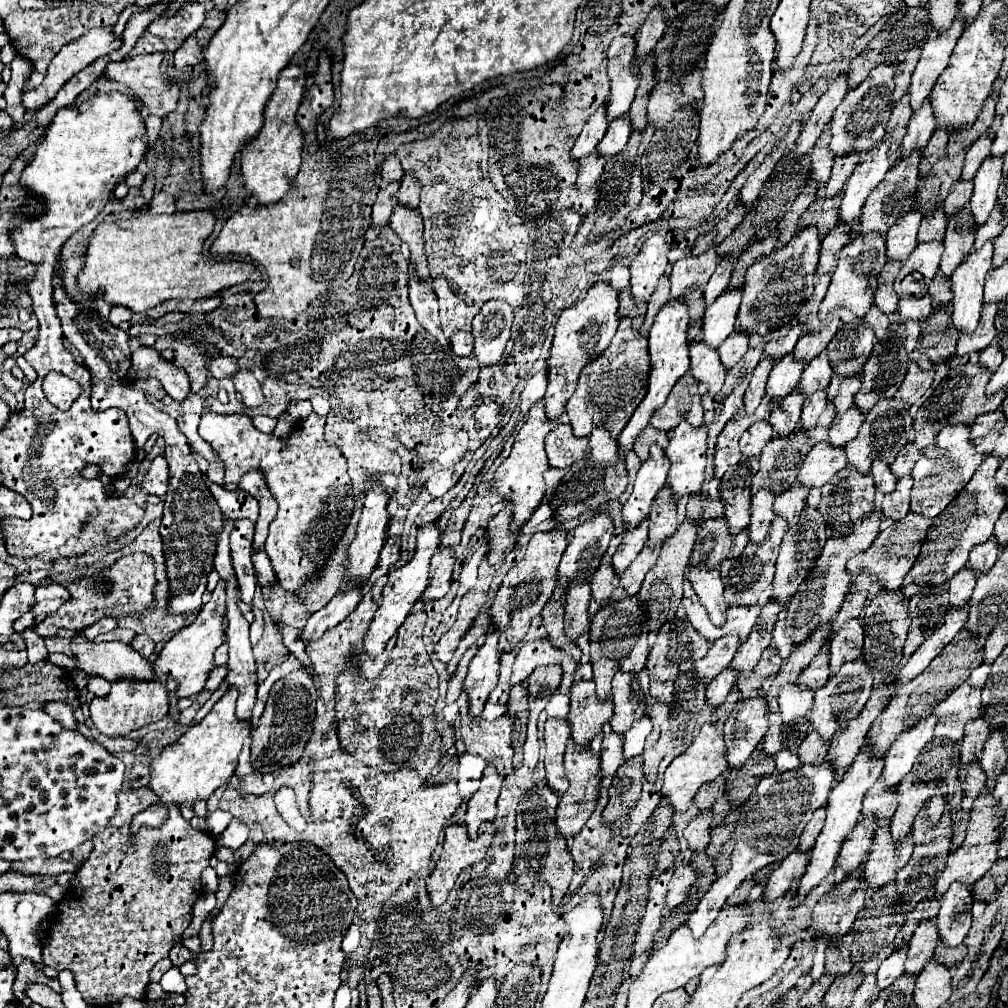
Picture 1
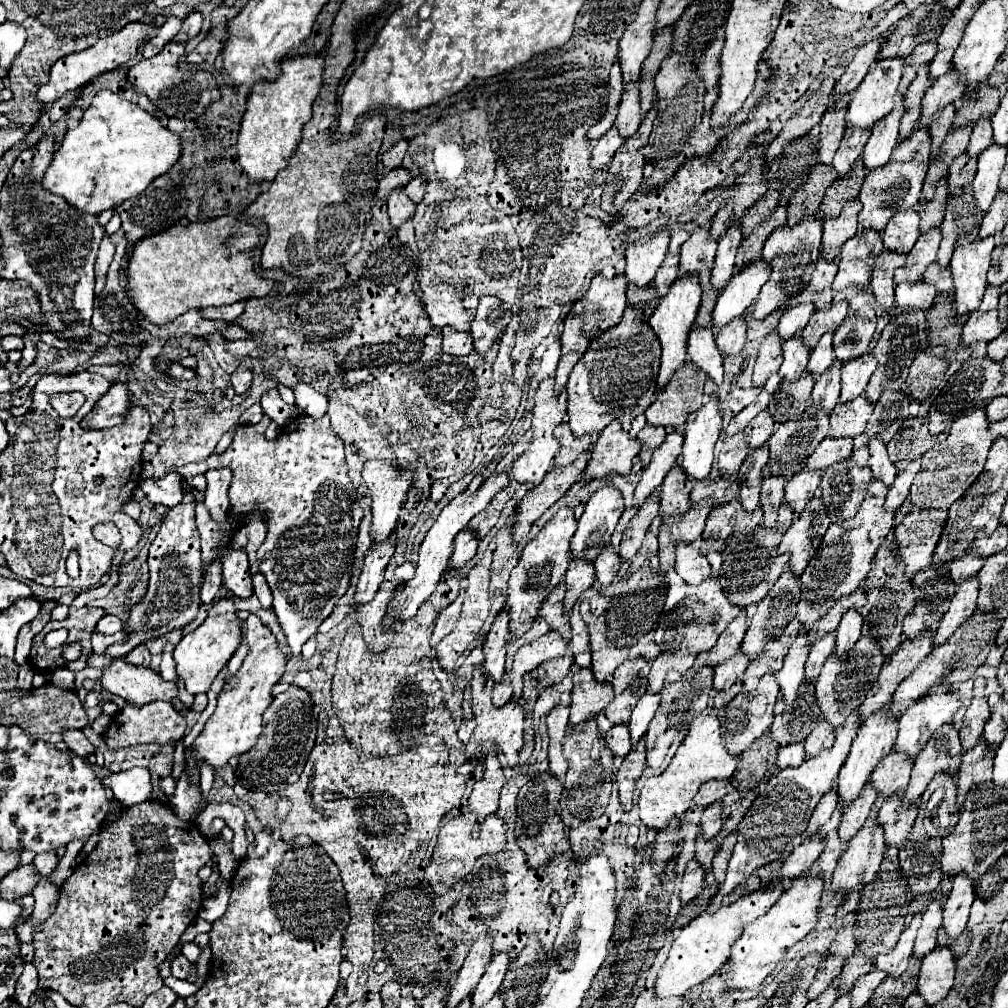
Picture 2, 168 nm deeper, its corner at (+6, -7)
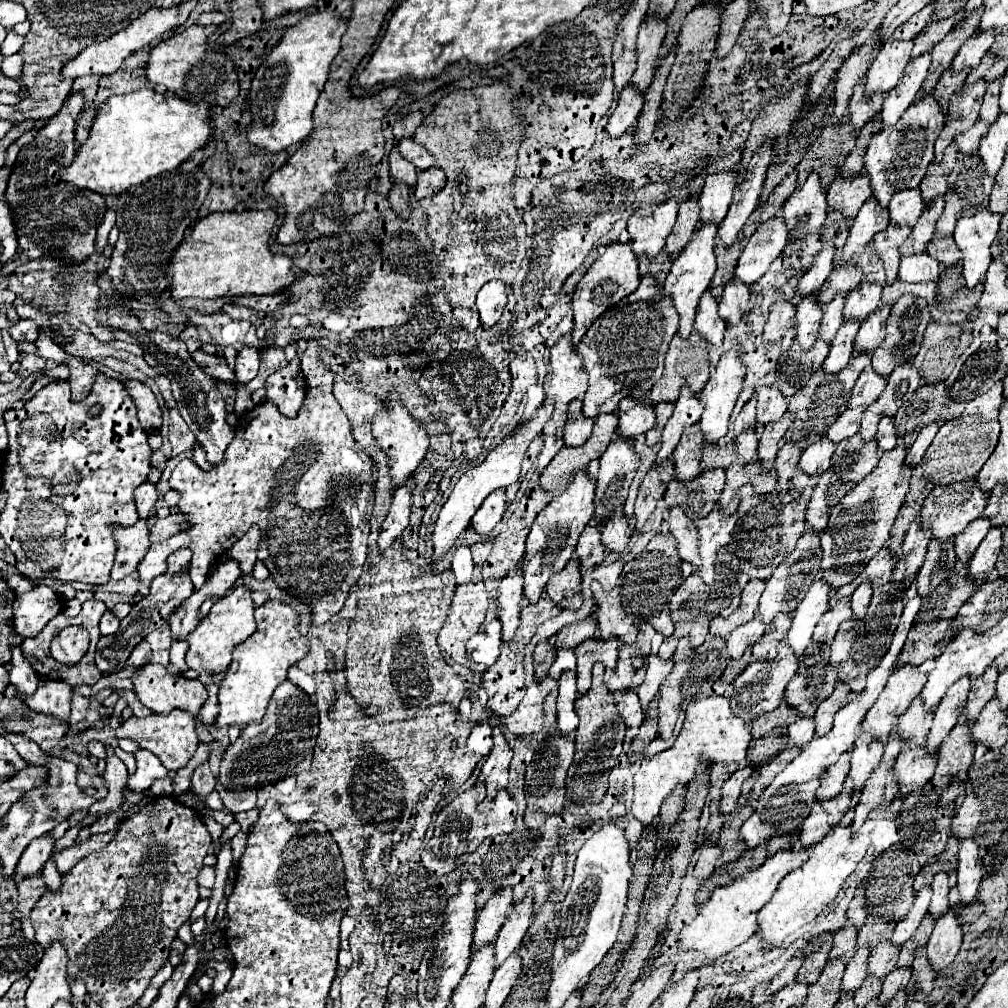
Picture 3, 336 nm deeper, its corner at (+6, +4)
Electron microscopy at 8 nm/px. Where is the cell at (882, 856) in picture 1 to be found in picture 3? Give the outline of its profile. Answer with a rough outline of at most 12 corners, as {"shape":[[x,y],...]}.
{"shape":[[903,747],[893,767],[901,799],[933,777],[937,757]]}

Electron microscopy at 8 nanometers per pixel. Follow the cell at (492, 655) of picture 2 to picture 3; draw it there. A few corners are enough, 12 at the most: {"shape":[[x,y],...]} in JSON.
{"shape":[[505,577],[497,593],[501,639],[509,643],[519,625],[523,579]]}

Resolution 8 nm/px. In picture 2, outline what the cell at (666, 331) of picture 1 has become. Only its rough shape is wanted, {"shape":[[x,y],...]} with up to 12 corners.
{"shape":[[681,274],[649,318],[661,340],[659,390],[685,364],[701,304],[699,274]]}

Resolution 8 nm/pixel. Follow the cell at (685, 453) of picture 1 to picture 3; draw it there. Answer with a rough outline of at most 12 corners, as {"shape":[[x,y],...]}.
{"shape":[[723,353],[699,401],[705,443],[727,435],[745,367]]}

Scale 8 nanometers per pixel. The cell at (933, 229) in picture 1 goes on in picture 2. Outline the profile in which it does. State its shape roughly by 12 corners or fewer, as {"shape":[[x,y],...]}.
{"shape":[[947,178],[931,200],[921,200],[921,232],[941,226],[947,204]]}

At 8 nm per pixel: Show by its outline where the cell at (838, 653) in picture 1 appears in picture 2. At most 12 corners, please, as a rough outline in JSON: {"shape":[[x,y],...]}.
{"shape":[[847,610],[837,628],[835,654],[845,658],[855,646],[863,618]]}

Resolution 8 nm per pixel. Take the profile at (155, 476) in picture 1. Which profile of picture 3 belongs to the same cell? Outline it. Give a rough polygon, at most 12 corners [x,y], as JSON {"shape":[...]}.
{"shape":[[315,339],[297,417],[237,419],[223,467],[169,477],[203,587],[257,523],[323,625],[365,563],[375,465]]}

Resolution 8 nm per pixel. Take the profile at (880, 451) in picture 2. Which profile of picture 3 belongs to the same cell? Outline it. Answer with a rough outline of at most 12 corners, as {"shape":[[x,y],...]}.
{"shape":[[891,417],[879,421],[875,441],[879,451],[895,447],[895,427]]}

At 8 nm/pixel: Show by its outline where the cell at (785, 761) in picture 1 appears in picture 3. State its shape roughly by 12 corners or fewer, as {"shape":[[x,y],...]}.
{"shape":[[799,717],[787,731],[789,745],[803,749],[815,735],[813,719]]}

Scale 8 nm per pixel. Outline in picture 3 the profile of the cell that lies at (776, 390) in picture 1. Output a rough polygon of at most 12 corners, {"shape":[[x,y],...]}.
{"shape":[[813,297],[797,303],[795,341],[803,351],[817,339],[823,311]]}

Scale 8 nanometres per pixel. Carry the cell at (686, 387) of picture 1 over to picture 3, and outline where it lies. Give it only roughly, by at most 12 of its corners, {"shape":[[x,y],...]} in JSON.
{"shape":[[673,337],[651,403],[675,403],[687,385],[695,395],[709,379],[707,343]]}

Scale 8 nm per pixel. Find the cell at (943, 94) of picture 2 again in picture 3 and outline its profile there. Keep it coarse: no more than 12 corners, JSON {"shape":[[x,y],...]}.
{"shape":[[995,31],[963,43],[949,69],[973,69],[989,51]]}

